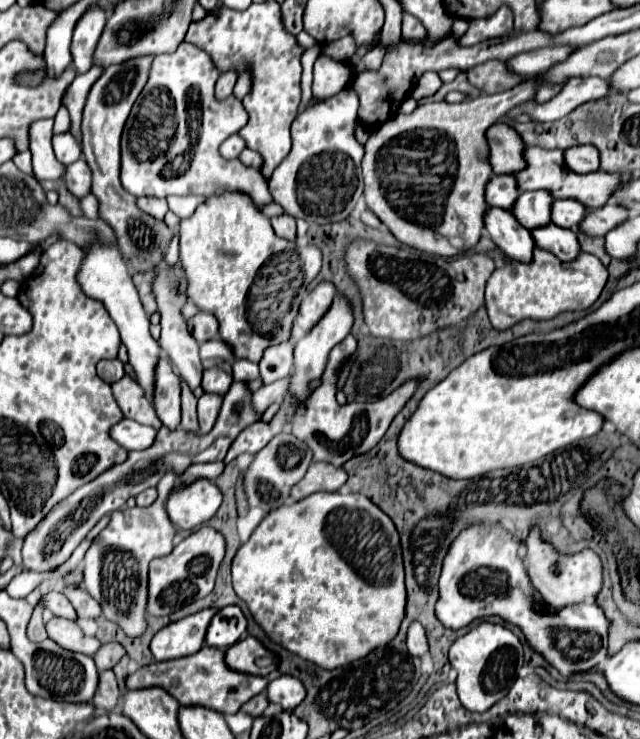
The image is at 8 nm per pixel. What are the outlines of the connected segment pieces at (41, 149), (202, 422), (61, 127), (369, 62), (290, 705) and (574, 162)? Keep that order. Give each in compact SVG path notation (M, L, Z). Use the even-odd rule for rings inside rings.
M43 119L29 127L29 149L32 151L33 173L37 179L63 179L65 165L59 163L52 148L53 119Z
M203 393L197 405L197 415L199 415L199 433L209 433L209 429L215 425L219 407L221 407L223 397L213 395L213 393Z
M61 105L59 113L55 115L55 133L61 133L61 131L67 131L69 129L69 112L67 107Z
M377 45L369 55L365 55L363 59L359 57L351 57L351 67L355 67L355 71L363 71L363 69L379 69L383 57L385 57L387 47L385 45Z
M281 675L279 679L271 681L269 687L267 687L267 697L269 697L269 701L283 705L285 711L295 709L295 707L303 701L305 695L307 695L307 691L303 689L303 683L301 683L297 677Z
M577 145L565 151L565 163L575 173L599 171L599 149L595 145Z

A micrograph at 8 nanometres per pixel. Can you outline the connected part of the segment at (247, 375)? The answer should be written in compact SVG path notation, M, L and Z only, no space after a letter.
M237 359L233 363L233 377L235 381L253 381L259 377L259 365L253 363L253 361L243 361L243 359Z

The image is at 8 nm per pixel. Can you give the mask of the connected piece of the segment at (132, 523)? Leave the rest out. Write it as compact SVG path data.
M165 475L157 485L159 497L149 507L127 507L111 515L107 527L93 539L83 559L83 585L103 607L103 615L115 621L129 637L139 637L145 631L147 603L147 567L155 557L169 555L173 549L175 529L167 517L165 501L175 487L175 477Z

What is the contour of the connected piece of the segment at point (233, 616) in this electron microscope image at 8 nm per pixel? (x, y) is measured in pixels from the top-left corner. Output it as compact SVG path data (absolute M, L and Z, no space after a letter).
M231 605L219 609L219 613L213 617L207 629L205 643L211 647L227 649L235 645L245 633L247 633L247 617L237 605Z

